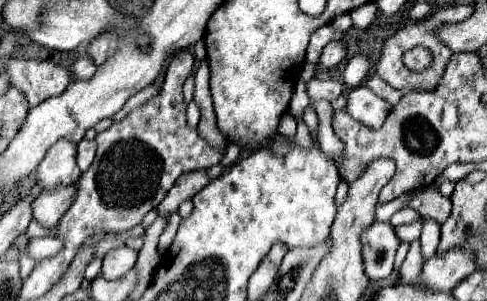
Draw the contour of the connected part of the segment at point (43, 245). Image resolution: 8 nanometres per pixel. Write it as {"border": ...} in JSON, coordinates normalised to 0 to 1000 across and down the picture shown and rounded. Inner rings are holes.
{"border":[[[105,784],[64,791],[57,807],[57,837],[74,870],[82,870],[94,854],[115,847],[129,824],[129,804]]]}

